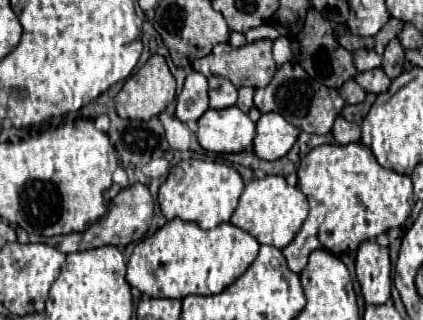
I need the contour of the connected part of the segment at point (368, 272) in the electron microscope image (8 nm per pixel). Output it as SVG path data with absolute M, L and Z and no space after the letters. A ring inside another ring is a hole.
M362 242L356 256L356 276L366 304L386 304L392 286L388 248L376 242Z

